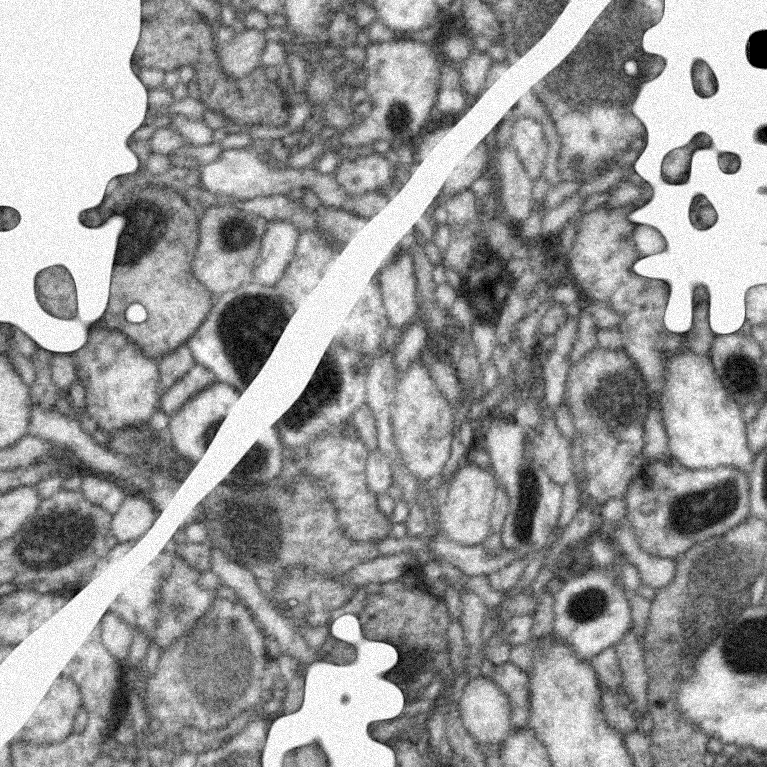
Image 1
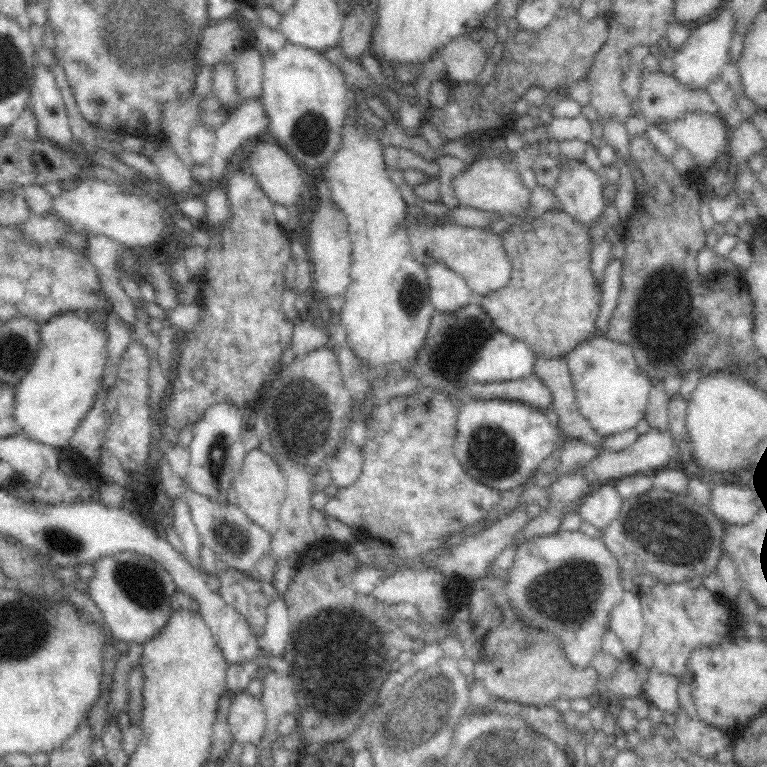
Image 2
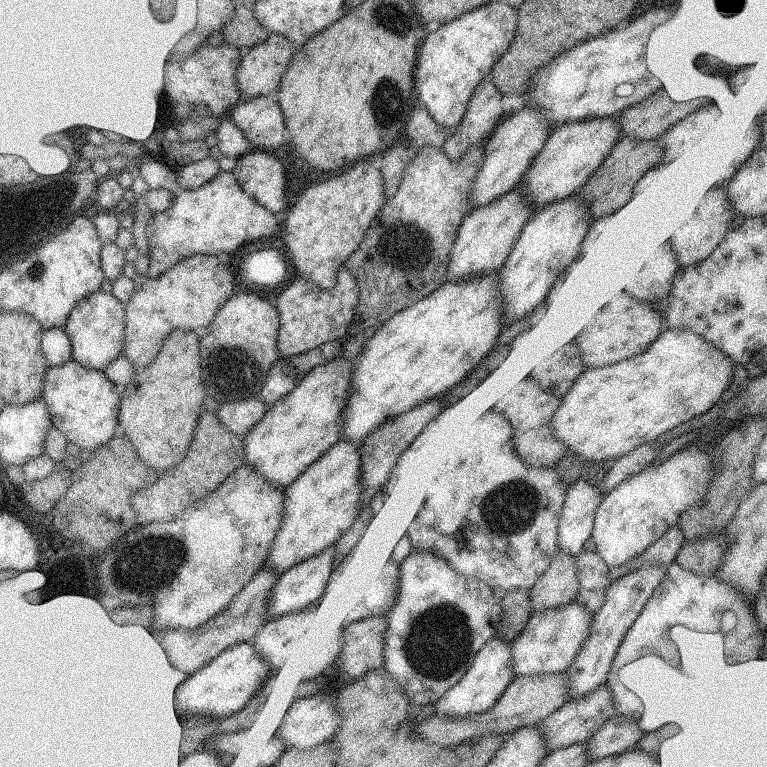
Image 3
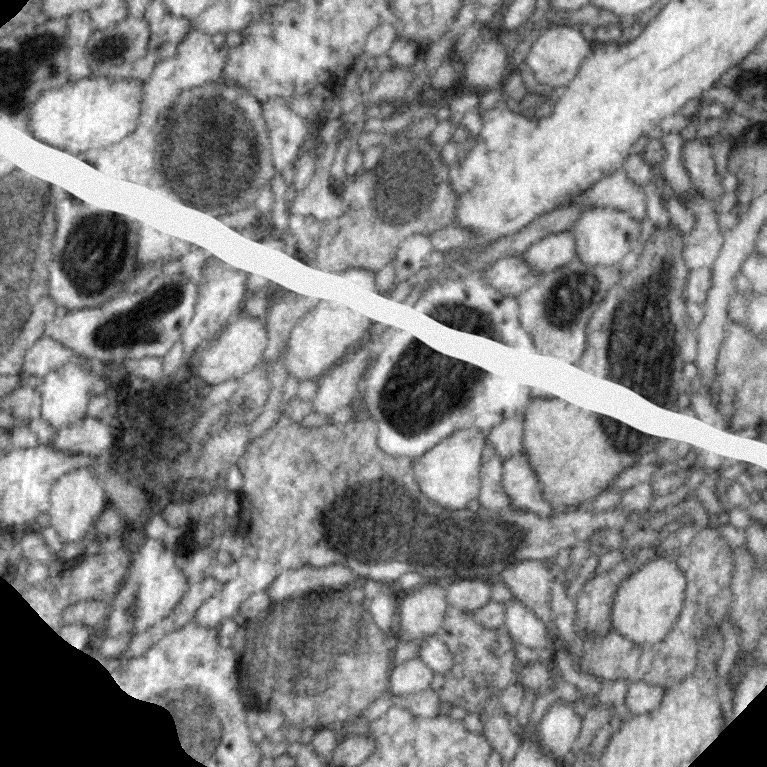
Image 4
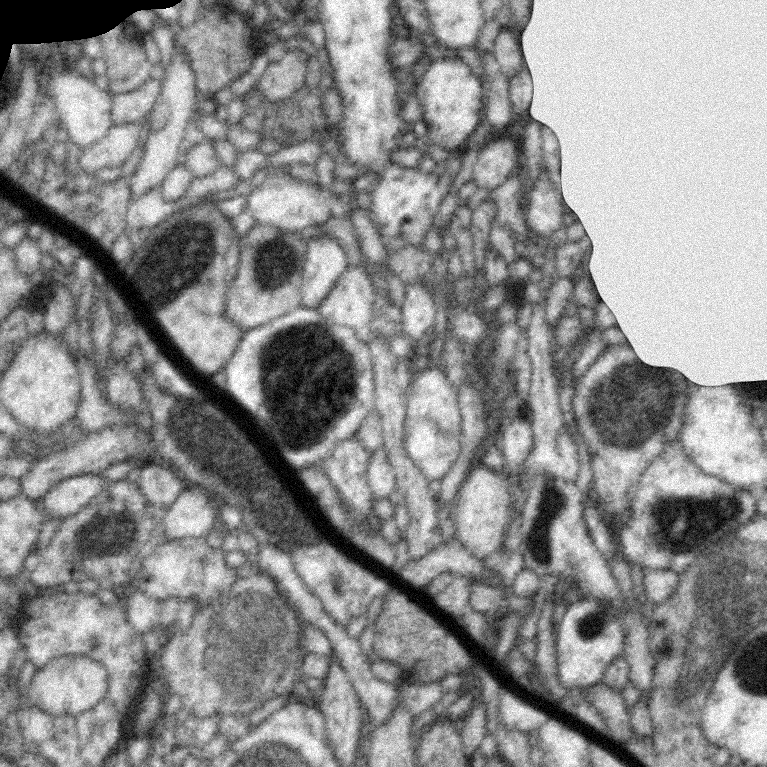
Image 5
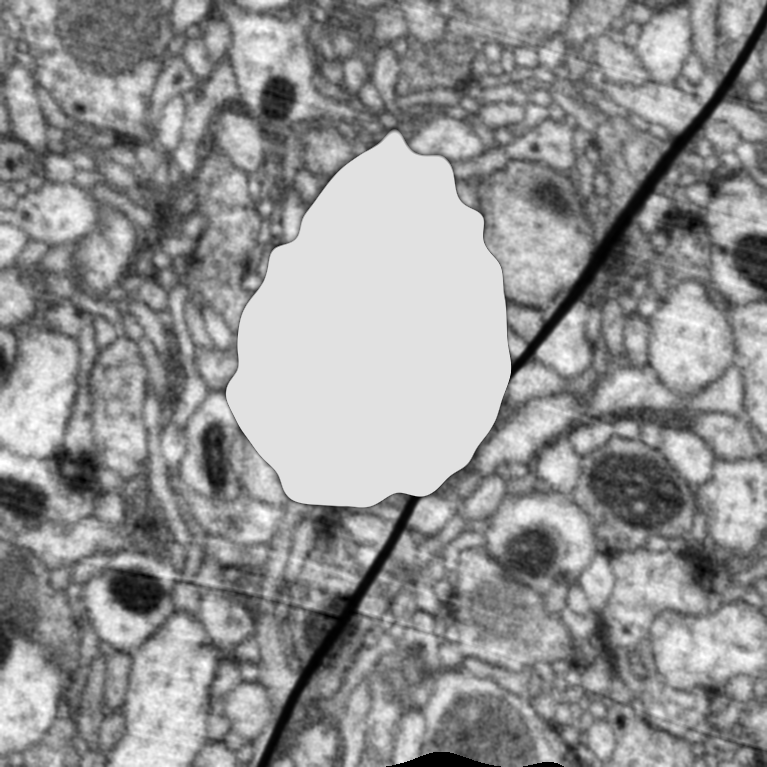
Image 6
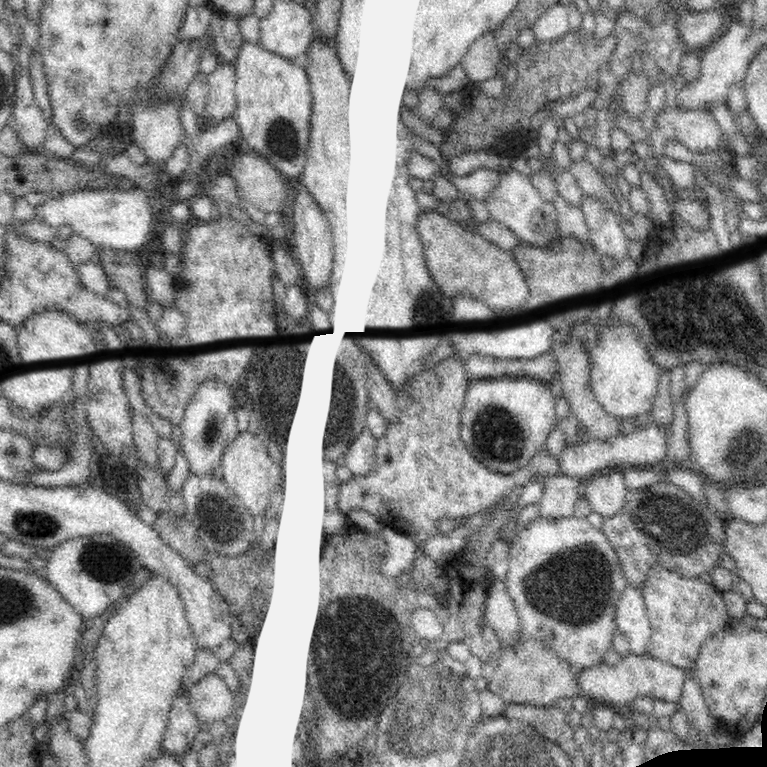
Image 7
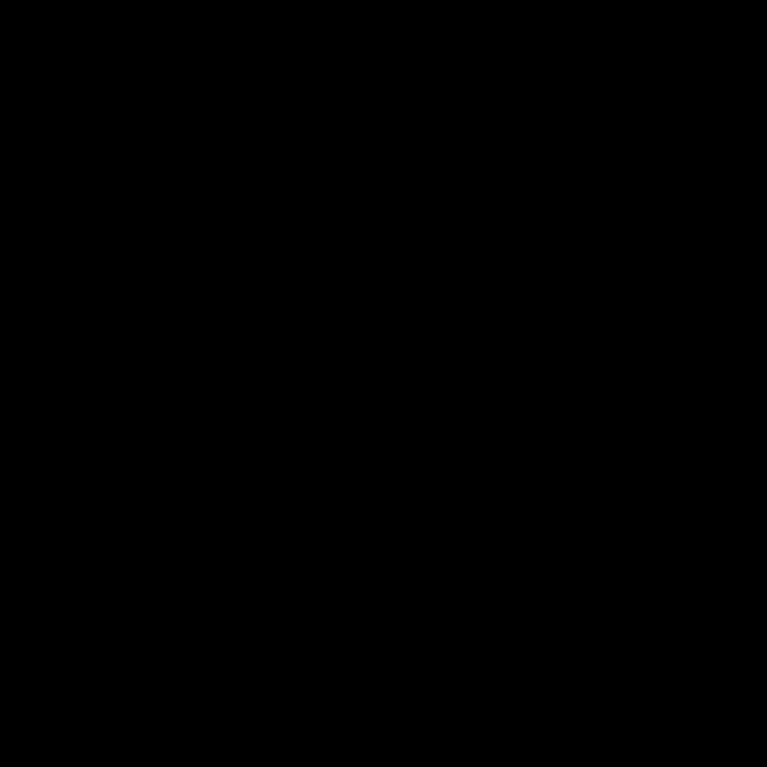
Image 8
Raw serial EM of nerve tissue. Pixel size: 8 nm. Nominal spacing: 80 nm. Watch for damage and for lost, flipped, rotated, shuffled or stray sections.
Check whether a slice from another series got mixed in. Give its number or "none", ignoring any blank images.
3

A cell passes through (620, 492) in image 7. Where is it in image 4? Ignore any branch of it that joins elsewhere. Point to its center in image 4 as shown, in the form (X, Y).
(421, 610)

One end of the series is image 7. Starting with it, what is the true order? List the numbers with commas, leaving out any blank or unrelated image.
7, 2, 6, 1, 5, 4

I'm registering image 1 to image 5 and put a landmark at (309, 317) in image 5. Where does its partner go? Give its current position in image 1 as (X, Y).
(263, 290)

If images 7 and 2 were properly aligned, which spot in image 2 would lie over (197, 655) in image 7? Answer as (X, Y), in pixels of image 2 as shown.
(231, 672)

